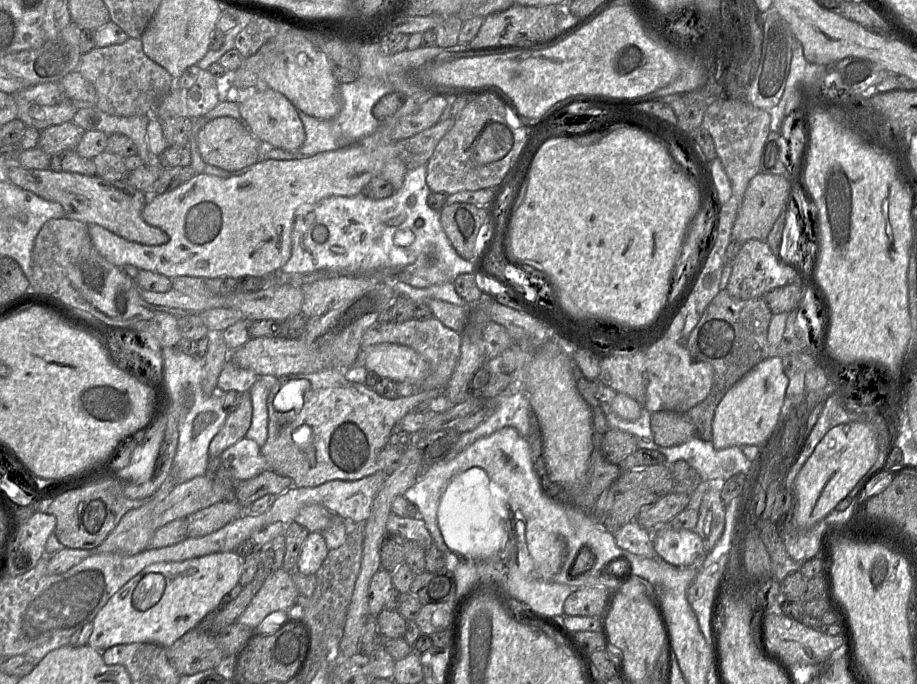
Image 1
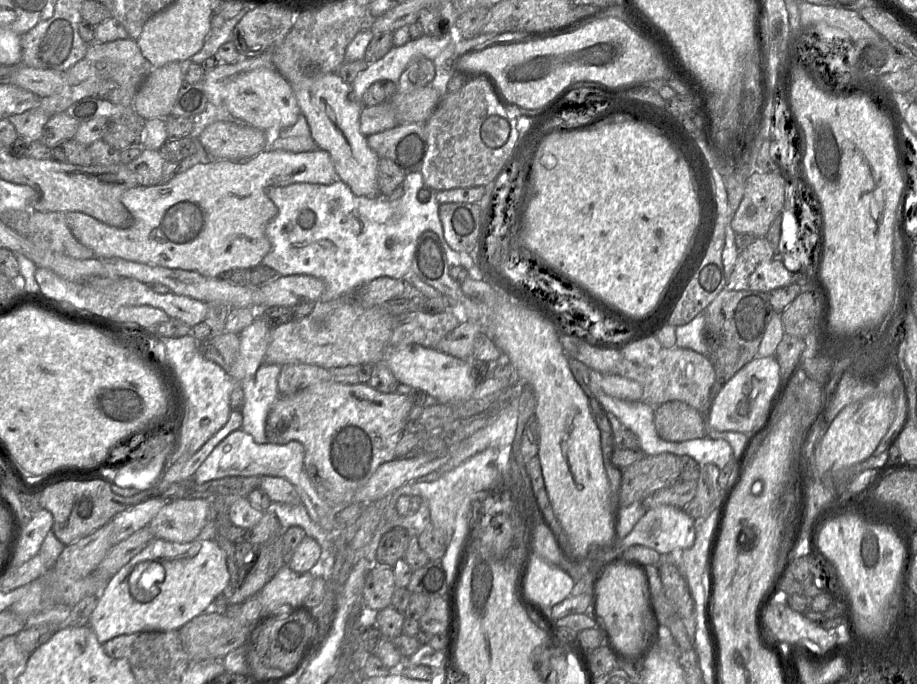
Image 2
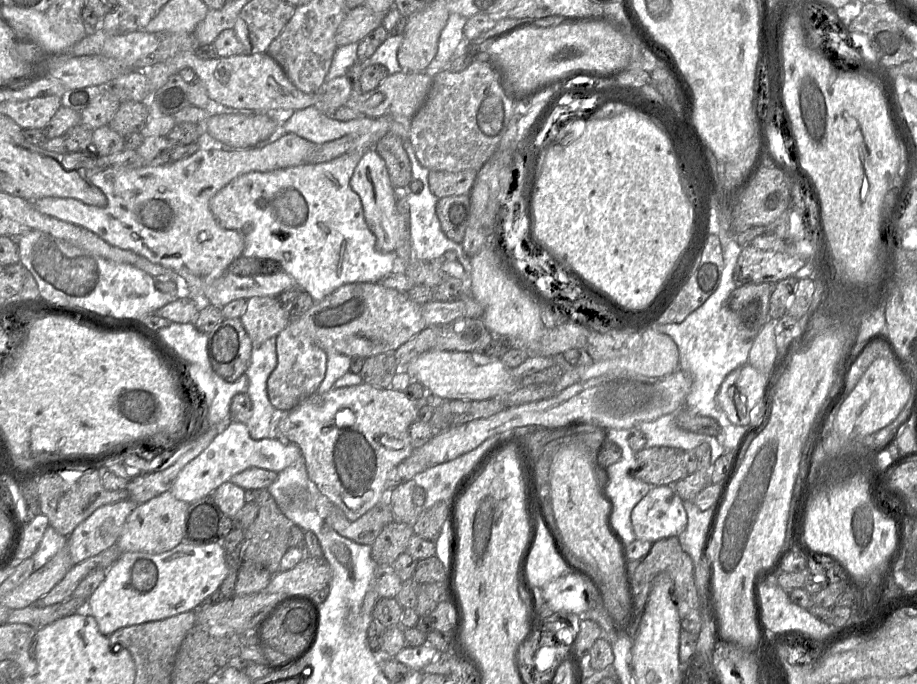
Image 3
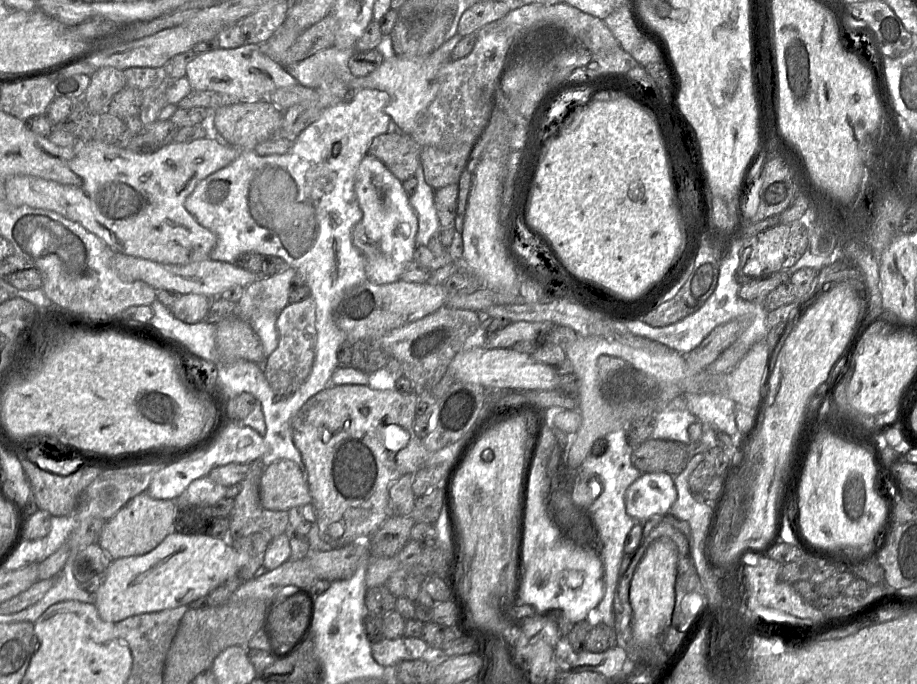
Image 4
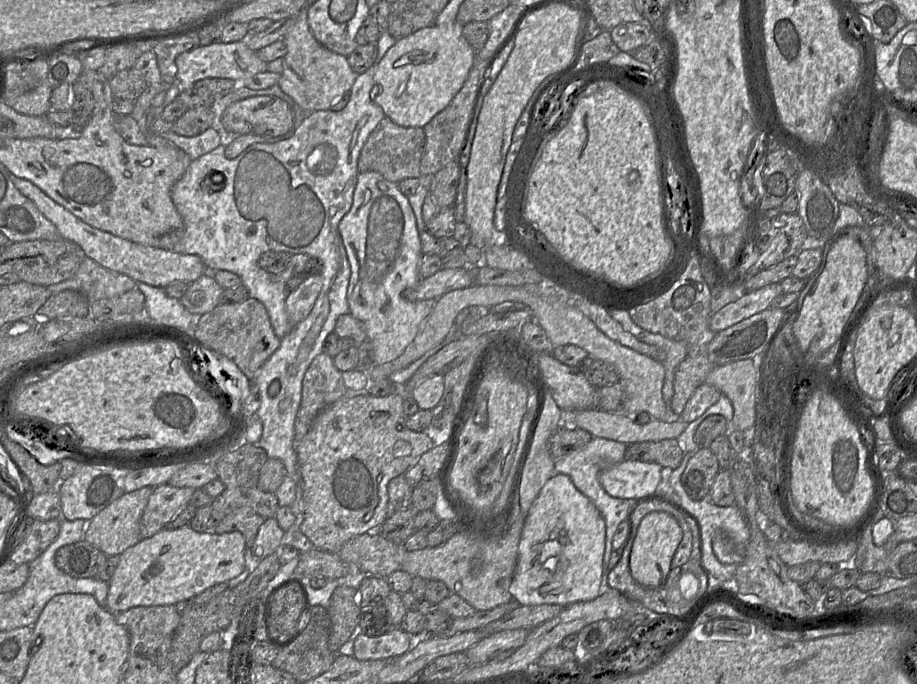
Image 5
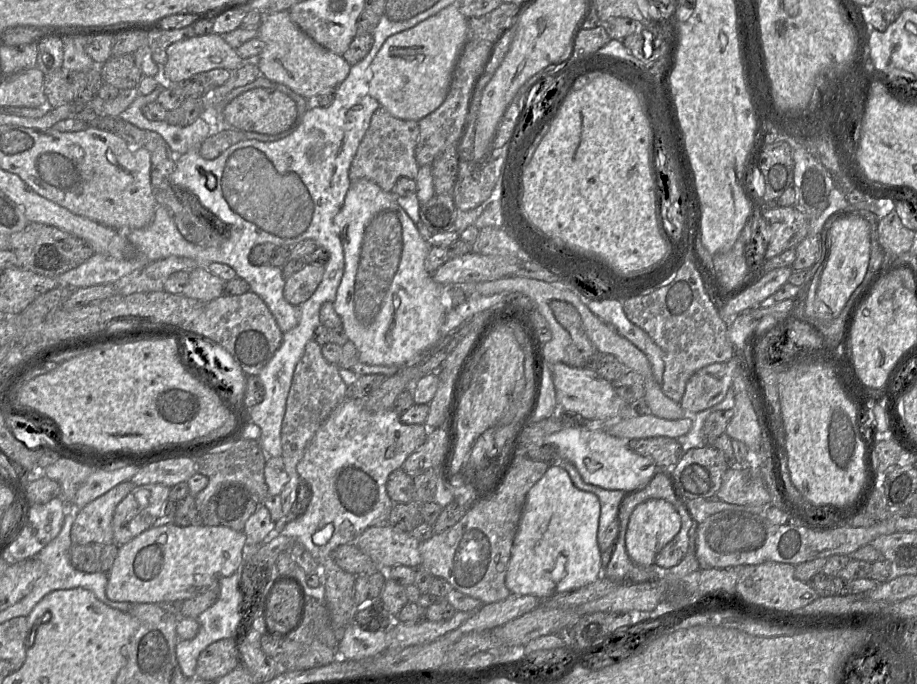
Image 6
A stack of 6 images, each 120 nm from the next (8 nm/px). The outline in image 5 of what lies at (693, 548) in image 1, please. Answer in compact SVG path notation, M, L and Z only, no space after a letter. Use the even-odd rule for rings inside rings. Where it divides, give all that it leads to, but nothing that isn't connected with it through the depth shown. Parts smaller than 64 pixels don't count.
M625 459L604 469L599 481L609 495L634 499L639 505L660 498L662 493L656 490L662 480L662 469L661 465L654 462Z

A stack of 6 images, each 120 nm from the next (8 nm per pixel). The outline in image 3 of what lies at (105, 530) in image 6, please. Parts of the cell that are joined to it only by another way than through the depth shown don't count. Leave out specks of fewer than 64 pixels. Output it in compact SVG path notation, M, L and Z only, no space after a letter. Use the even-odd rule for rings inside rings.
M171 491L139 504L126 519L116 545L123 553L147 552L158 554L175 548L183 542L185 537L185 520L188 507L189 503L178 500Z

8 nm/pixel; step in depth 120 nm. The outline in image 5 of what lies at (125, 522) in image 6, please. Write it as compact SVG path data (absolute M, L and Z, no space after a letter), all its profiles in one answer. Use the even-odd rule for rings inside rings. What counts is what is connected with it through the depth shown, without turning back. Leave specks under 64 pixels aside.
M169 484L153 488L140 522L142 538L151 537L166 528L166 525L190 502L195 492L193 488L179 488Z

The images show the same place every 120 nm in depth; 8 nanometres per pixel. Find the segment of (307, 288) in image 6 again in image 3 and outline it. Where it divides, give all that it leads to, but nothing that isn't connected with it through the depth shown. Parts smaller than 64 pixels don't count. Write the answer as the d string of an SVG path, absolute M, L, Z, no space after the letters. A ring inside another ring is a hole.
M290 320L276 338L277 365L267 380L267 393L275 409L290 410L315 393L323 382L327 355L306 334L298 329L298 322Z

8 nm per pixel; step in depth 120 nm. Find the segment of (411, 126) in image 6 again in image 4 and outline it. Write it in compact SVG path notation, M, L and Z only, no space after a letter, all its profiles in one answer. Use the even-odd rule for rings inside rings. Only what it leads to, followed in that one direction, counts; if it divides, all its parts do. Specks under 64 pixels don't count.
M387 131L372 140L367 154L380 160L402 183L415 175L421 149L411 135Z

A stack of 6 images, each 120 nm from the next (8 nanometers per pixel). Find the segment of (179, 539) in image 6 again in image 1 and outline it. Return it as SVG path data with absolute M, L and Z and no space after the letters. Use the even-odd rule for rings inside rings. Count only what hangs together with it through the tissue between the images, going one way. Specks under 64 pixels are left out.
M231 551L146 567L121 587L97 613L88 645L101 653L119 644L146 642L171 647L185 633L198 627L209 613L220 608L222 598L239 584L242 563L240 555Z

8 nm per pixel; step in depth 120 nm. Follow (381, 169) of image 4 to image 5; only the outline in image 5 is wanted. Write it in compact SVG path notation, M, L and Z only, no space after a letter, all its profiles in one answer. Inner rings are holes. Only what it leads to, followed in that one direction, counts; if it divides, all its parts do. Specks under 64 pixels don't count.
M367 171L358 175L351 208L340 220L338 230L351 269L347 290L349 314L365 327L374 365L390 362L399 357L414 340L435 304L435 300L410 301L403 295L406 289L414 288L422 279L419 270L423 253L415 215L408 198L396 183L386 180L378 172Z

